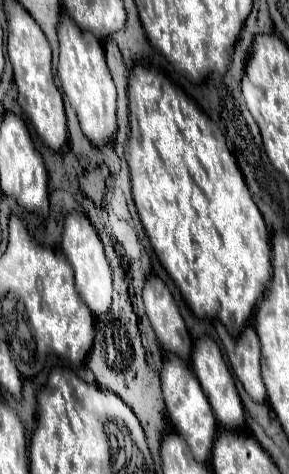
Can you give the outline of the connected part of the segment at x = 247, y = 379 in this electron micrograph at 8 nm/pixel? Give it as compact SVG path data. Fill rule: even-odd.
M214 323L218 337L226 349L228 361L244 385L246 393L256 401L266 401L266 387L260 375L260 341L254 329L246 329L238 339L232 339L222 323Z

